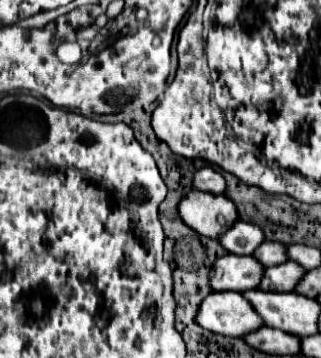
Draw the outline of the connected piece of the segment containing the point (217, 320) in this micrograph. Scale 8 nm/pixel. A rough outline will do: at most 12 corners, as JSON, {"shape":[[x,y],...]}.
{"shape":[[210,293],[198,325],[226,337],[264,327],[242,293]]}

